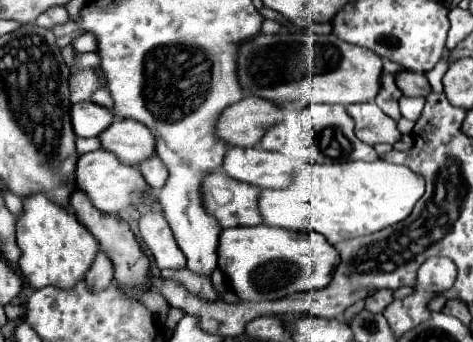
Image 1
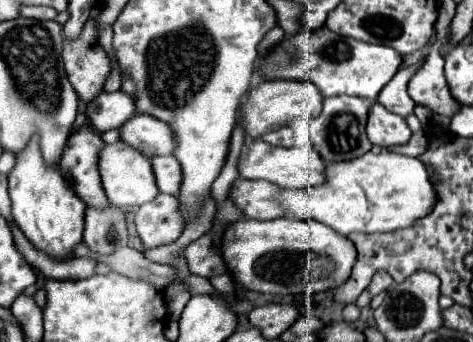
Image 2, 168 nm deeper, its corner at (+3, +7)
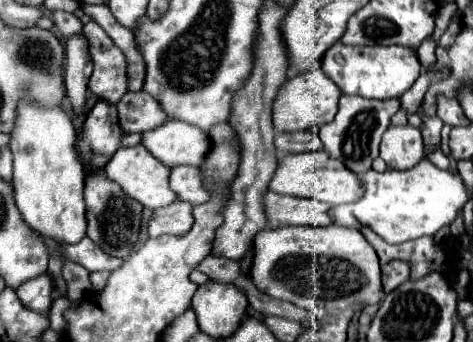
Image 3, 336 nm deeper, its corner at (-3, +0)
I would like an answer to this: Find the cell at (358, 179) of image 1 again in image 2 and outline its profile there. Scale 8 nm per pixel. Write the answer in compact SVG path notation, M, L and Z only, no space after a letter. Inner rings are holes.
M366 152L356 160L328 164L326 176L326 184L316 188L284 190L278 200L292 216L302 220L318 220L344 236L354 230L392 232L398 228L408 228L426 216L436 204L436 190L426 176L422 160L398 152Z

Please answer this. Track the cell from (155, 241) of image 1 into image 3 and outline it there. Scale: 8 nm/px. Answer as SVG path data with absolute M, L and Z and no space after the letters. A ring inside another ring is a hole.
M174 201L152 213L152 219L148 223L148 235L150 237L160 237L164 233L186 235L192 229L192 225L194 225L192 205L186 201Z

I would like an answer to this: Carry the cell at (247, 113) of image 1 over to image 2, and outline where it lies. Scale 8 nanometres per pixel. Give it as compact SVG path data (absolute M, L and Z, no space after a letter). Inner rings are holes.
M264 80L256 88L252 88L246 96L246 100L240 106L240 112L244 114L244 132L252 138L260 138L262 134L282 128L290 124L300 114L318 116L322 110L322 94L312 84L312 80Z

